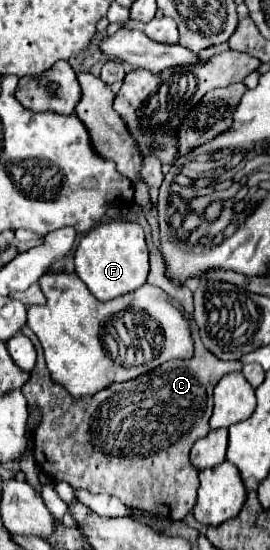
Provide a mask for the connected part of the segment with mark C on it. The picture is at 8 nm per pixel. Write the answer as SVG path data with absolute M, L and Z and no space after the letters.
M190 323L194 329L194 345L196 353L192 359L178 359L168 361L150 373L144 373L136 379L124 383L112 383L106 389L98 391L90 397L74 399L64 387L52 381L42 347L35 334L28 328L22 327L20 333L27 336L36 347L38 359L36 367L30 373L30 381L22 387L24 397L28 399L28 407L36 407L42 413L42 423L34 433L36 443L36 465L38 469L54 481L66 481L72 487L86 489L90 493L108 493L118 497L126 507L138 507L158 519L172 519L180 521L186 513L192 511L196 503L196 489L198 489L198 471L194 471L190 463L190 447L196 439L208 435L210 431L210 415L212 415L212 391L216 383L232 373L240 371L240 361L220 361L216 355L204 349L196 323Z

